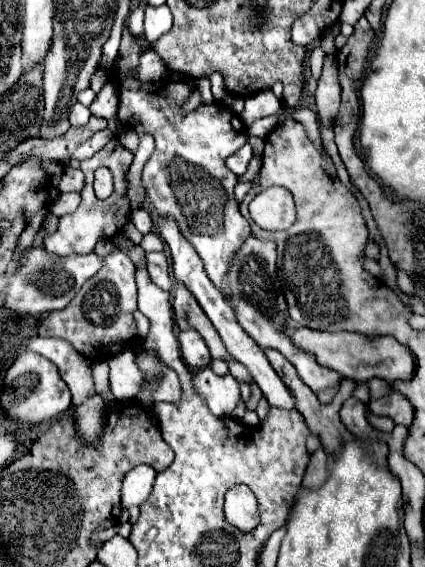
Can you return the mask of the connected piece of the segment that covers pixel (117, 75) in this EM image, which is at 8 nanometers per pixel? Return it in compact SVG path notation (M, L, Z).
M124 29L118 61L110 73L110 81L118 85L120 91L118 118L138 136L150 133L156 139L154 155L142 169L142 183L148 199L160 217L172 217L178 223L180 233L200 255L210 281L220 287L232 255L250 235L250 225L240 215L240 203L234 197L238 175L226 167L226 159L246 143L246 125L222 103L200 105L198 111L180 115L178 107L184 103L184 95L190 93L190 87L184 83L168 87L168 81L140 83L138 79L126 79L124 71L136 67L138 57L138 41L128 29Z

